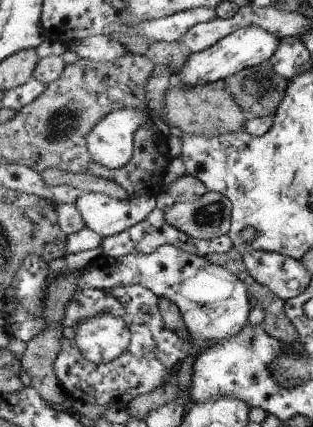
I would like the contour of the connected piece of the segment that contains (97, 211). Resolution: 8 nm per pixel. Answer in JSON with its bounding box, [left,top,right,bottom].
[75,193,156,238]

